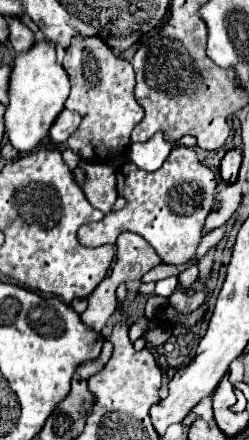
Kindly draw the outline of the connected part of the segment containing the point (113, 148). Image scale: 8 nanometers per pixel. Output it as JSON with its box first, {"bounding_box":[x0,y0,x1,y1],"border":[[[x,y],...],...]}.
{"bounding_box":[63,37,143,163],"border":[[[73,37],[71,47],[63,59],[63,67],[71,79],[71,95],[67,109],[81,115],[79,129],[69,137],[69,149],[83,161],[111,163],[125,157],[131,145],[131,131],[141,123],[143,109],[133,97],[135,73],[133,65],[117,57],[99,37]]]}

